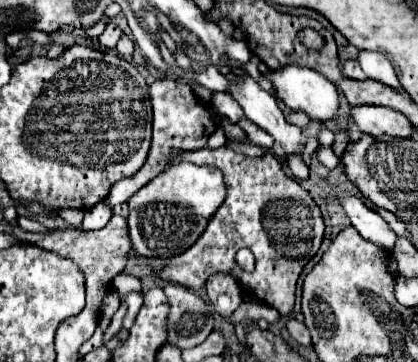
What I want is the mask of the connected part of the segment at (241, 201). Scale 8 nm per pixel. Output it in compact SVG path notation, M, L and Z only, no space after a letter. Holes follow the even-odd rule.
M229 141L219 149L177 153L173 163L177 161L217 167L225 177L227 199L191 249L169 259L147 259L149 265L163 281L179 283L193 291L201 289L207 277L217 271L231 273L253 297L275 307L281 315L289 315L295 305L297 279L325 237L325 223L317 203L299 183L283 173L281 163L271 151L247 141ZM243 247L255 255L257 267L253 273L245 273L235 261L235 253Z

